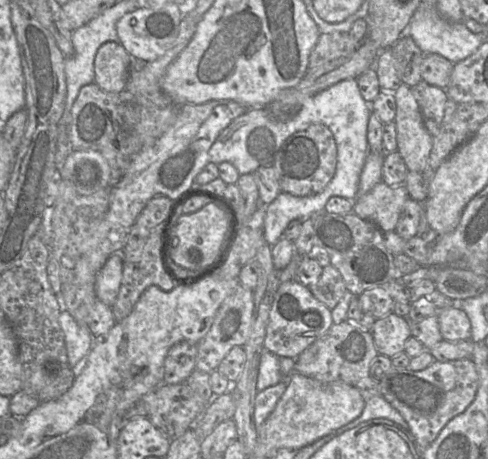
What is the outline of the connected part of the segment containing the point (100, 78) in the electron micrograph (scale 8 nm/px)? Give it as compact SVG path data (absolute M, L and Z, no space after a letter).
M119 42L102 44L94 60L94 83L103 91L119 93L126 89L135 60Z

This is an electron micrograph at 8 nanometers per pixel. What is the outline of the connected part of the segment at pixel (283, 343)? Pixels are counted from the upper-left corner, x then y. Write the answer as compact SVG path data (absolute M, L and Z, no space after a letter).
M298 280L280 282L271 305L264 339L264 349L279 357L296 359L333 325L331 310Z

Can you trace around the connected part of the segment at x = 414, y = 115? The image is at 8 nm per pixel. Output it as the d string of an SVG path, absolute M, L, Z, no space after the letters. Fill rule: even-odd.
M402 83L395 92L395 98L397 151L409 171L423 173L427 169L433 136L425 127L411 87Z

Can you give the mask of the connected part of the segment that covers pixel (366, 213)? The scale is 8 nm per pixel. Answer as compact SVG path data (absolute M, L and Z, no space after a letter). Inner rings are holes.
M380 181L354 201L353 212L361 219L374 223L382 232L393 231L408 198L404 184L389 186Z

